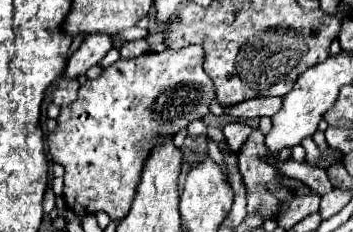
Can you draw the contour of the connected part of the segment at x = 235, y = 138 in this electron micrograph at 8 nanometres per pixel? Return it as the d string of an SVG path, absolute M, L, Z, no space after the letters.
M235 120L235 122L229 122L225 128L223 128L223 134L225 134L225 140L227 140L227 144L229 144L229 148L233 150L233 152L237 152L239 150L239 146L247 140L247 136L251 134L251 126L249 124L245 124L245 122L241 122L241 120Z

